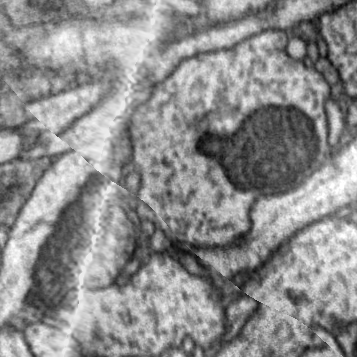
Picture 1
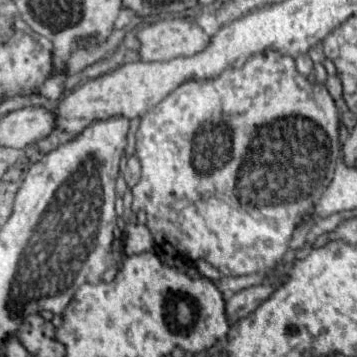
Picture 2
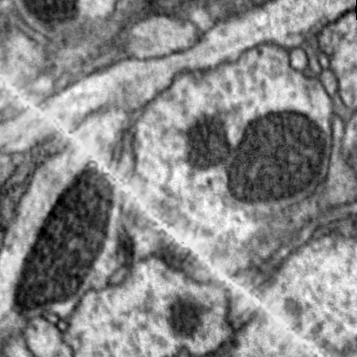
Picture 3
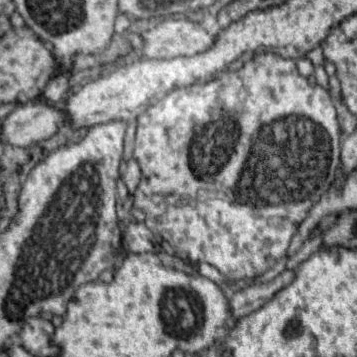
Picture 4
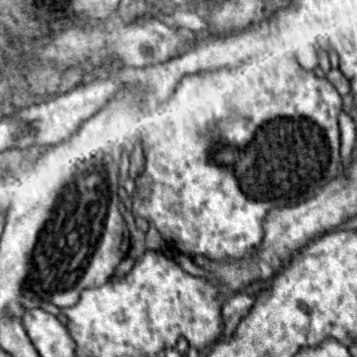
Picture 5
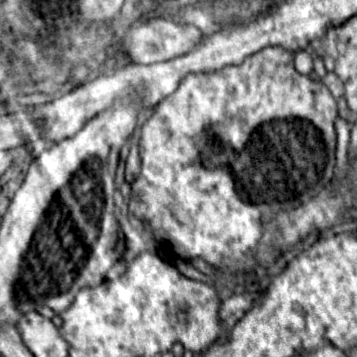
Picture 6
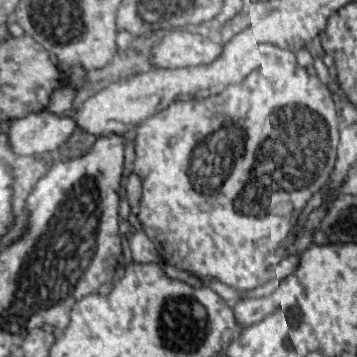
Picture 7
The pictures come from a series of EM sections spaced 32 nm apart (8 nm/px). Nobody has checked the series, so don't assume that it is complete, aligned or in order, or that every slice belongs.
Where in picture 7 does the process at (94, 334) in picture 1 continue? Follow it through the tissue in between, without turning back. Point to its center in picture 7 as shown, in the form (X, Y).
(121, 344)

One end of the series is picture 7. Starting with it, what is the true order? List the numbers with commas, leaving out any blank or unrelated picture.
7, 4, 2, 3, 6, 5, 1

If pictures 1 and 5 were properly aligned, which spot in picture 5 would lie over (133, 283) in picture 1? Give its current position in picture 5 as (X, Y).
(127, 282)

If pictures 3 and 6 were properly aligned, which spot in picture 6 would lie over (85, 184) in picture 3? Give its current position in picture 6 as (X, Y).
(79, 181)

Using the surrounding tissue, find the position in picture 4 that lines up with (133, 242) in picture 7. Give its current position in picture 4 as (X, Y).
(131, 231)

